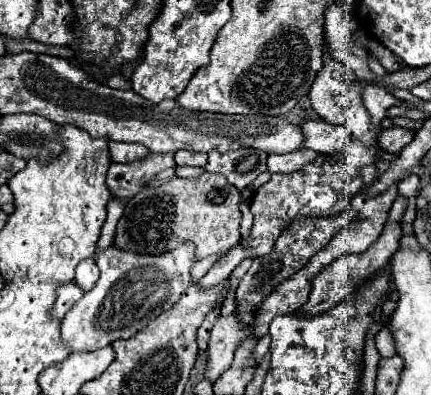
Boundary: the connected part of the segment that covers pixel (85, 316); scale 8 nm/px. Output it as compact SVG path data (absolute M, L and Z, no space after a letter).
M183 245L177 253L161 257L119 253L119 249L109 247L95 255L95 261L101 271L99 281L61 321L61 341L73 351L95 351L117 339L129 339L145 329L153 317L171 309L177 297L189 287L191 267L195 263L193 245Z

